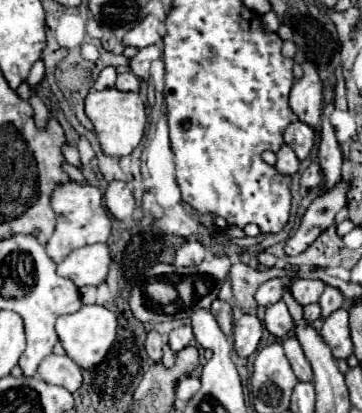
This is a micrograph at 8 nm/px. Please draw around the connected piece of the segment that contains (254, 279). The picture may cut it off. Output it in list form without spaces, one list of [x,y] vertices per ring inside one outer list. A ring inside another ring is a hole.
[[[235,263],[231,267],[231,285],[233,285],[233,307],[239,309],[241,313],[249,313],[255,315],[257,313],[257,303],[253,299],[257,287],[273,277],[297,277],[297,271],[291,269],[279,269],[279,267],[271,267],[267,271],[257,271],[251,269],[245,263]]]

